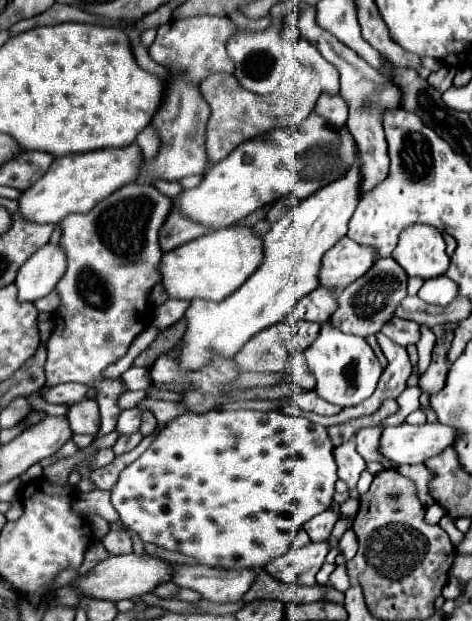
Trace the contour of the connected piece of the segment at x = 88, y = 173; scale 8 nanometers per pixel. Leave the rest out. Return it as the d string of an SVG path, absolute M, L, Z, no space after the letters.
M134 143L124 149L104 149L88 151L84 155L64 155L56 157L46 171L30 189L22 191L18 197L20 213L32 223L58 223L68 213L88 213L98 201L106 199L112 191L132 183L138 175L142 161L142 151Z

